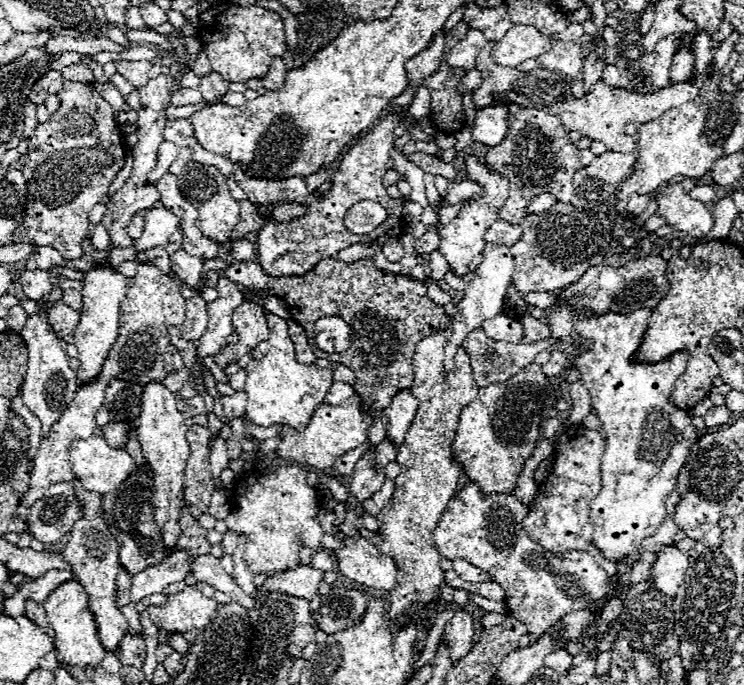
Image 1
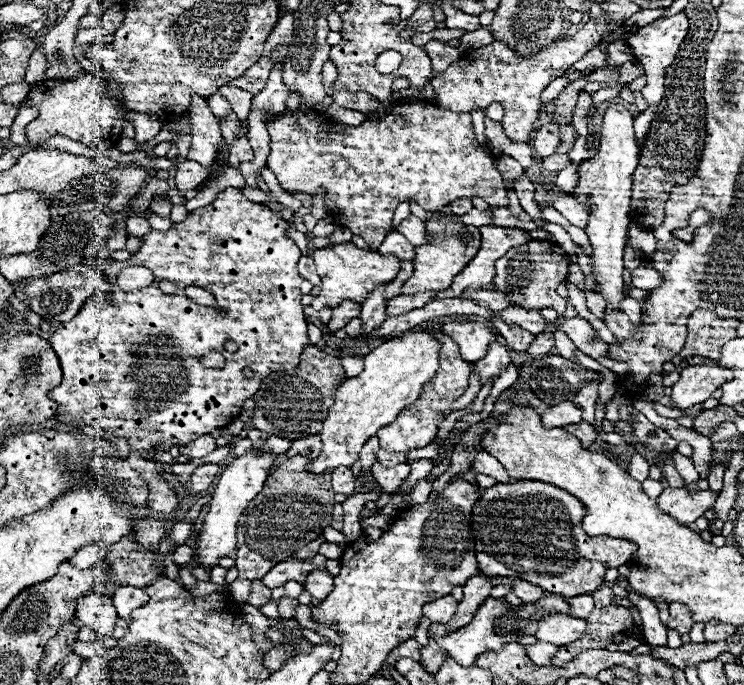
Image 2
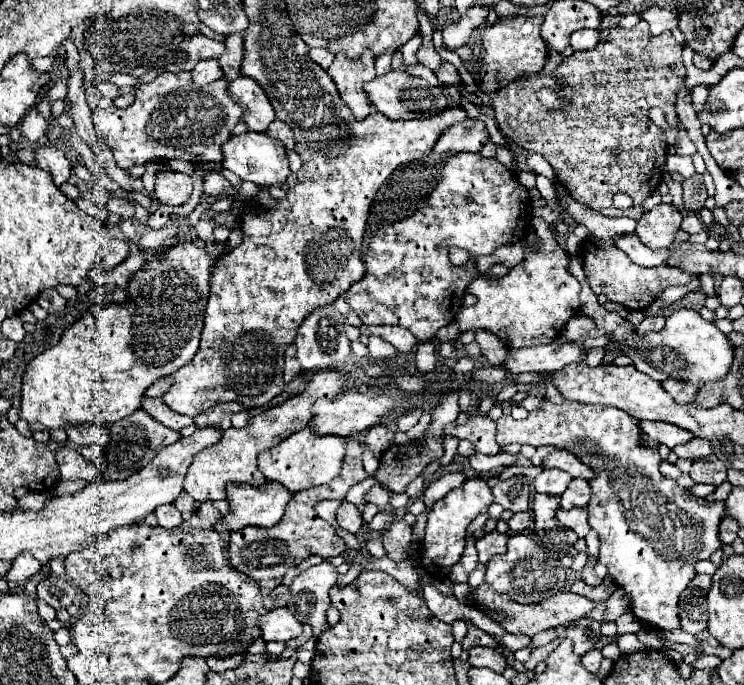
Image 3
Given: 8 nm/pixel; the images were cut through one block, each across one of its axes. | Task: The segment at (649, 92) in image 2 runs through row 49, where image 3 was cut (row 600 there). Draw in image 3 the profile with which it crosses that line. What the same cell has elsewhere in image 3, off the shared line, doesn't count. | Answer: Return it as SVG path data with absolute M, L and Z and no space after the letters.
M568 400L564 404L546 402L544 408L530 412L524 420L514 420L512 416L504 414L496 424L496 442L500 446L508 446L512 442L530 444L536 448L552 444L576 454L584 464L596 470L596 478L590 482L592 498L588 502L588 524L600 536L600 562L606 564L608 576L628 594L632 602L630 610L642 624L654 624L664 632L680 630L682 626L678 614L678 598L696 576L694 564L698 560L710 558L718 548L722 548L722 542L718 540L718 526L726 514L724 502L696 498L690 494L690 490L678 486L676 480L664 478L658 470L658 448L642 446L638 438L638 420L618 408Z

